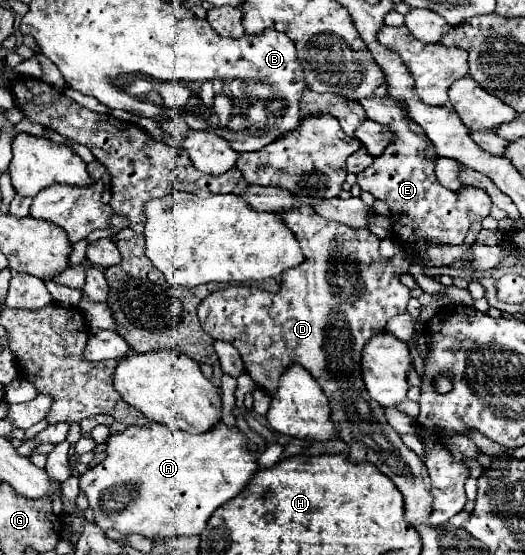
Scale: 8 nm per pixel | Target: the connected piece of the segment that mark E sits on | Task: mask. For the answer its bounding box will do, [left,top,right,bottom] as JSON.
[357,97,489,253]

